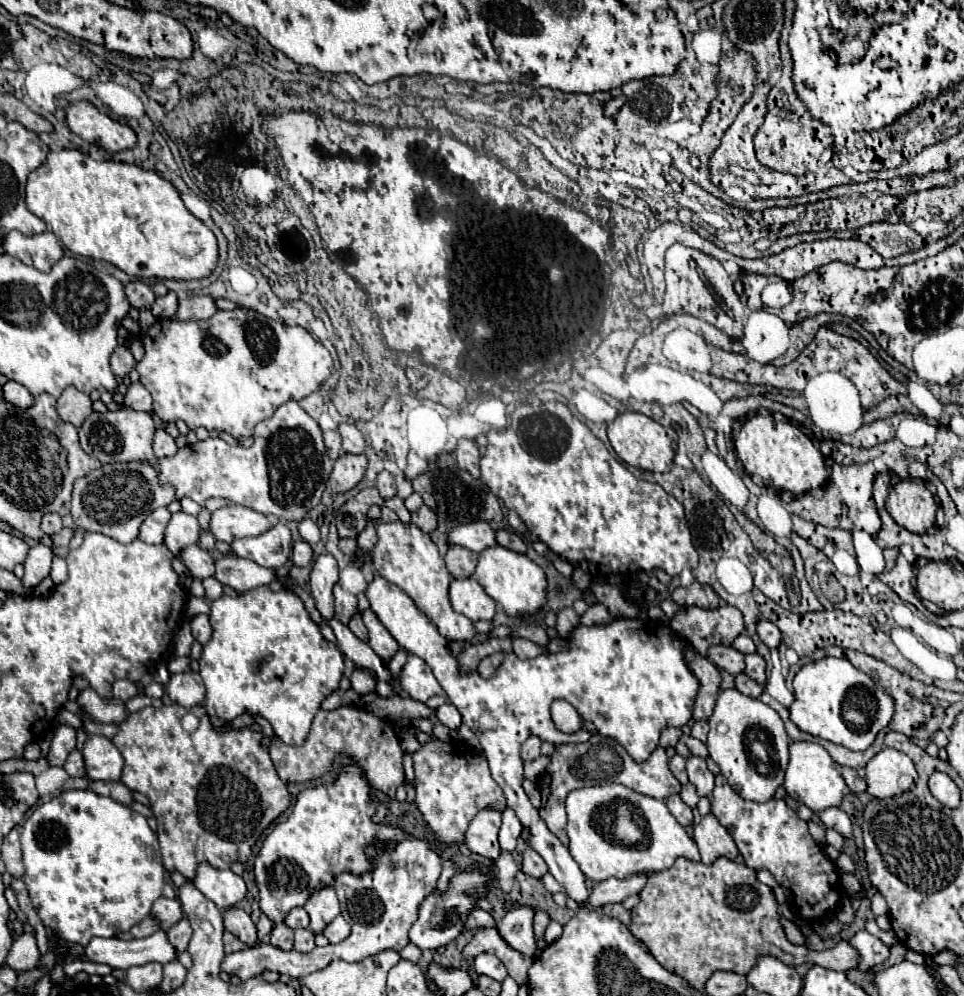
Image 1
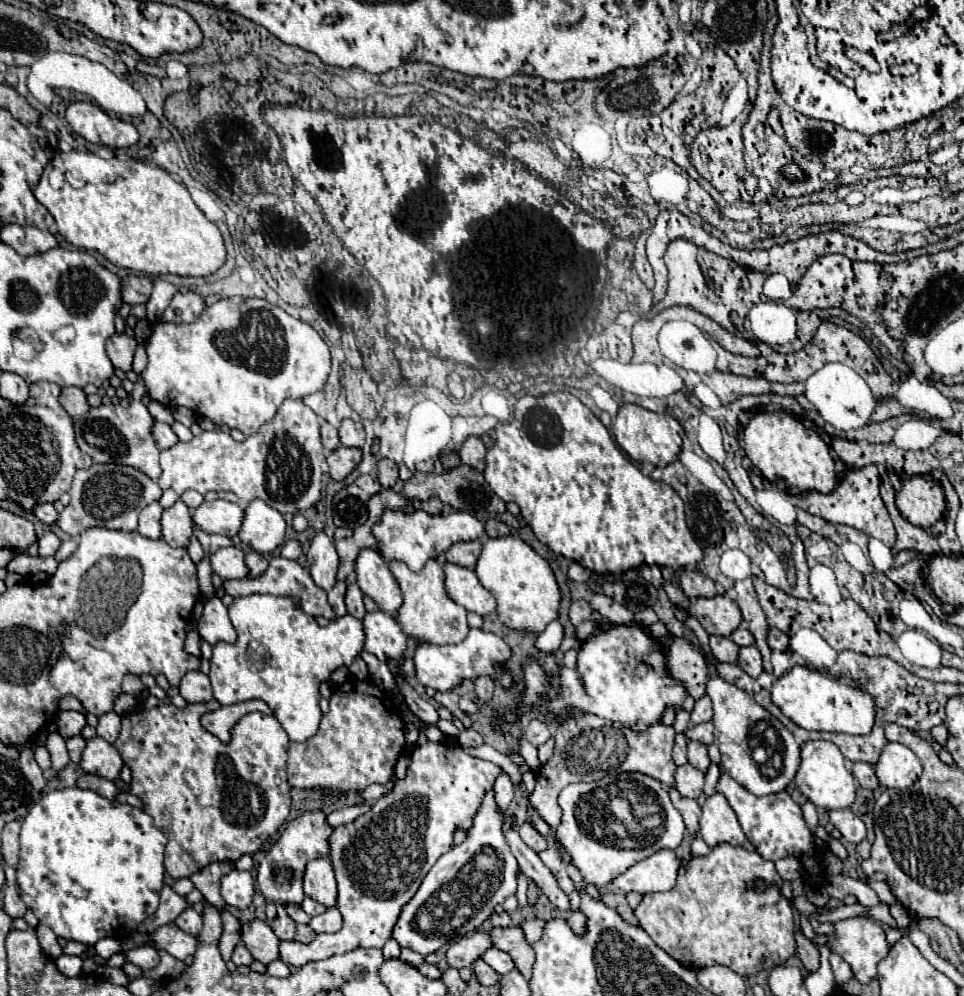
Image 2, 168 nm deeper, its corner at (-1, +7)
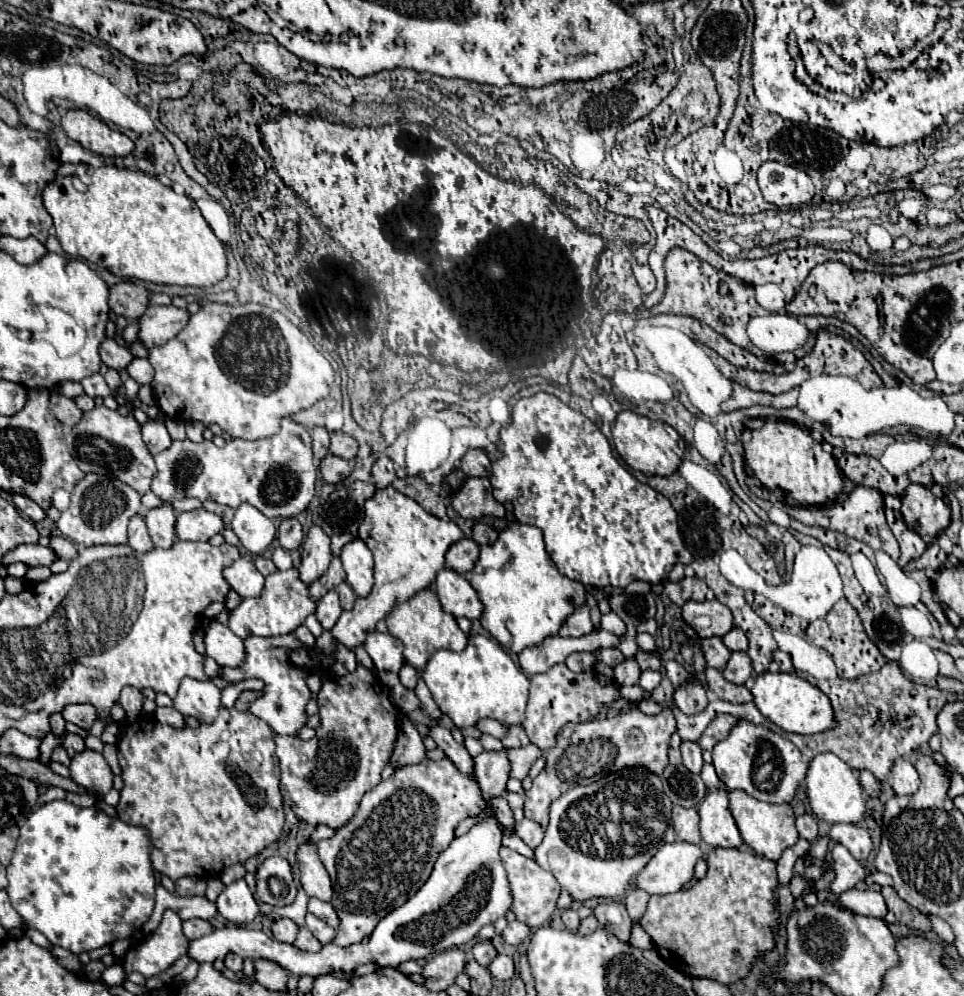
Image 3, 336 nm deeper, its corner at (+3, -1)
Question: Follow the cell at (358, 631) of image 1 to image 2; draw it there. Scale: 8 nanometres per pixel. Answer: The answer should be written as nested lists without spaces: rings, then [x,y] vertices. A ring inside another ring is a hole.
[[[350,583],[348,585],[348,591],[346,591],[346,607],[348,607],[348,613],[362,619],[366,615],[366,609],[364,609],[364,603],[362,603],[362,591],[356,583]]]

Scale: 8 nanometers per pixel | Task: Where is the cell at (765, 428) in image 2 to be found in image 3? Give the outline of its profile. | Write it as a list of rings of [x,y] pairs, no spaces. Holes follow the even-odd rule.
[[[766,421],[760,429],[754,429],[752,439],[744,443],[744,459],[766,489],[778,487],[800,505],[820,505],[842,491],[842,477],[834,455],[824,451],[810,433],[786,421]]]

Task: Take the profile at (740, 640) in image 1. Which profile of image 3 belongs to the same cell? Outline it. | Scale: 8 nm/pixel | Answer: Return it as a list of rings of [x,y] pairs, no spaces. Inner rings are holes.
[[[734,627],[730,633],[726,633],[722,637],[722,641],[730,651],[746,651],[748,649],[748,639],[742,633],[742,629],[738,629],[738,627]]]

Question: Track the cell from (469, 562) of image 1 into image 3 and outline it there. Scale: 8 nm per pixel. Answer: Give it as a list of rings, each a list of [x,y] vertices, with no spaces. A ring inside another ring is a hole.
[[[472,539],[456,541],[446,553],[446,567],[458,573],[468,573],[476,565],[480,555],[480,547]]]

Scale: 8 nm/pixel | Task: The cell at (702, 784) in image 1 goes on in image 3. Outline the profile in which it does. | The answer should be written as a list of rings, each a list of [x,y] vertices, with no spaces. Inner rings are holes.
[[[684,741],[680,745],[680,751],[682,751],[682,761],[684,761],[684,767],[692,773],[700,773],[702,771],[702,765],[704,765],[704,759],[702,759],[702,749],[698,743],[692,743],[692,741]]]

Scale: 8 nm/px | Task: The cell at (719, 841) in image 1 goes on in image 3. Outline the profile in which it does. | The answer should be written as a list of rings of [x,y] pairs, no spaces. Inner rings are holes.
[[[712,791],[698,807],[700,835],[708,847],[740,847],[744,841],[728,809],[728,793]]]

